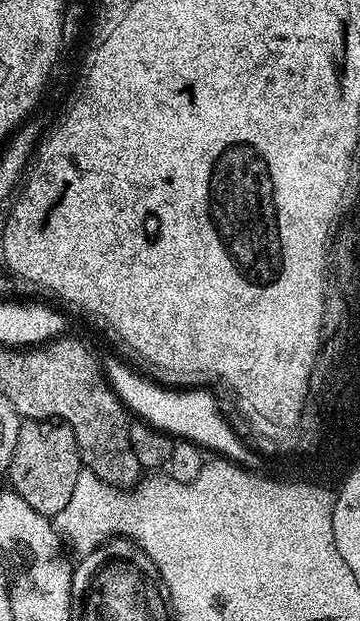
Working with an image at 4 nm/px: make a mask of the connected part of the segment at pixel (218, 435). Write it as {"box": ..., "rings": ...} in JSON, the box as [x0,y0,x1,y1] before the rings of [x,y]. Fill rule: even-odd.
{"box":[102,357,262,470],"rings":[[[115,357],[102,358],[102,371],[109,387],[126,408],[142,422],[147,422],[164,433],[191,442],[204,450],[215,451],[222,458],[244,467],[246,470],[260,470],[262,456],[248,447],[230,426],[218,406],[216,396],[206,388],[164,387],[162,384],[129,369]]]}

